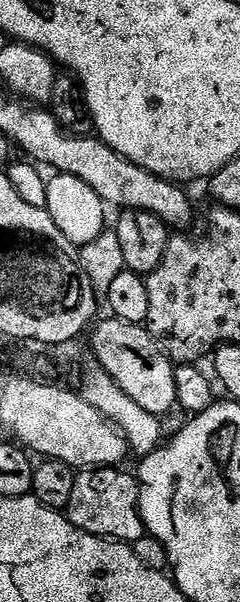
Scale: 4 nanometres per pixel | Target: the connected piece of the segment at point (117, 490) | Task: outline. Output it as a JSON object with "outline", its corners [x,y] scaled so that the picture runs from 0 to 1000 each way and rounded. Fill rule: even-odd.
{"outline":[[[483,777],[346,779],[308,794],[292,831],[267,846],[308,877],[413,895],[567,904],[608,882],[575,852],[579,811],[571,792]]]}

